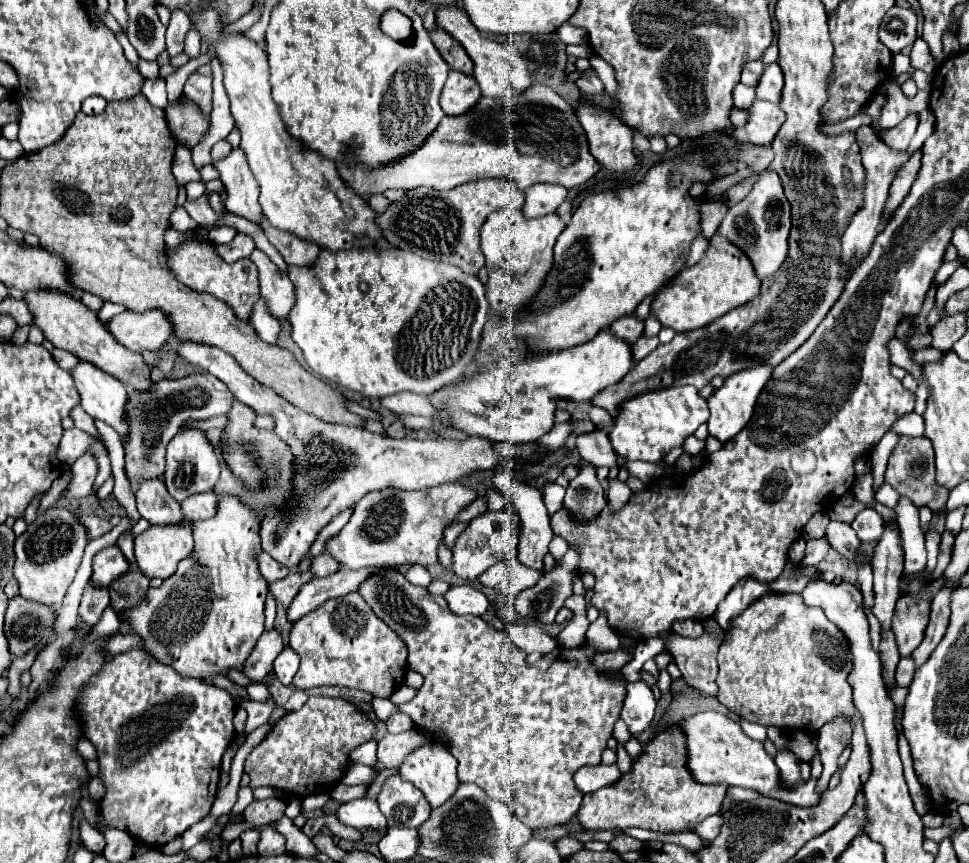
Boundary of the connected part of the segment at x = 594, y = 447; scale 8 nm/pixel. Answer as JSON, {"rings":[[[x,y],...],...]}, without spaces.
{"rings":[[[593,430],[593,432],[577,434],[577,450],[579,450],[581,458],[589,460],[593,466],[611,468],[617,464],[617,456],[613,452],[607,432]]]}

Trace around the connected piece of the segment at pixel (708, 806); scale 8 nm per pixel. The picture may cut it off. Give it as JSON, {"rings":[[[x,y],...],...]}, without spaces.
{"rings":[[[679,722],[659,732],[639,758],[633,760],[631,770],[617,782],[585,794],[577,818],[587,830],[625,830],[629,826],[647,828],[653,832],[683,832],[703,818],[717,814],[725,798],[727,786],[699,784],[687,768],[685,732]]]}

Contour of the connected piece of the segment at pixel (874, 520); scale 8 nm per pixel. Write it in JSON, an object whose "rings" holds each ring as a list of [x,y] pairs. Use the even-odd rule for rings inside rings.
{"rings":[[[865,508],[855,516],[851,526],[861,542],[877,542],[881,538],[881,522],[883,518],[873,508]]]}

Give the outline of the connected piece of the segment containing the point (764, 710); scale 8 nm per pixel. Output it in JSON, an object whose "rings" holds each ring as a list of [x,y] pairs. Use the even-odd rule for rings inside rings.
{"rings":[[[769,594],[761,600],[755,600],[745,612],[733,618],[733,626],[727,630],[717,662],[719,662],[719,702],[725,704],[731,712],[743,716],[749,722],[761,726],[779,726],[781,730],[807,730],[819,732],[823,724],[833,720],[839,714],[853,716],[855,706],[851,700],[851,688],[847,676],[851,672],[849,648],[843,632],[831,624],[819,608],[811,608],[803,602],[799,594]],[[823,644],[835,646],[835,658],[821,654]]]}

